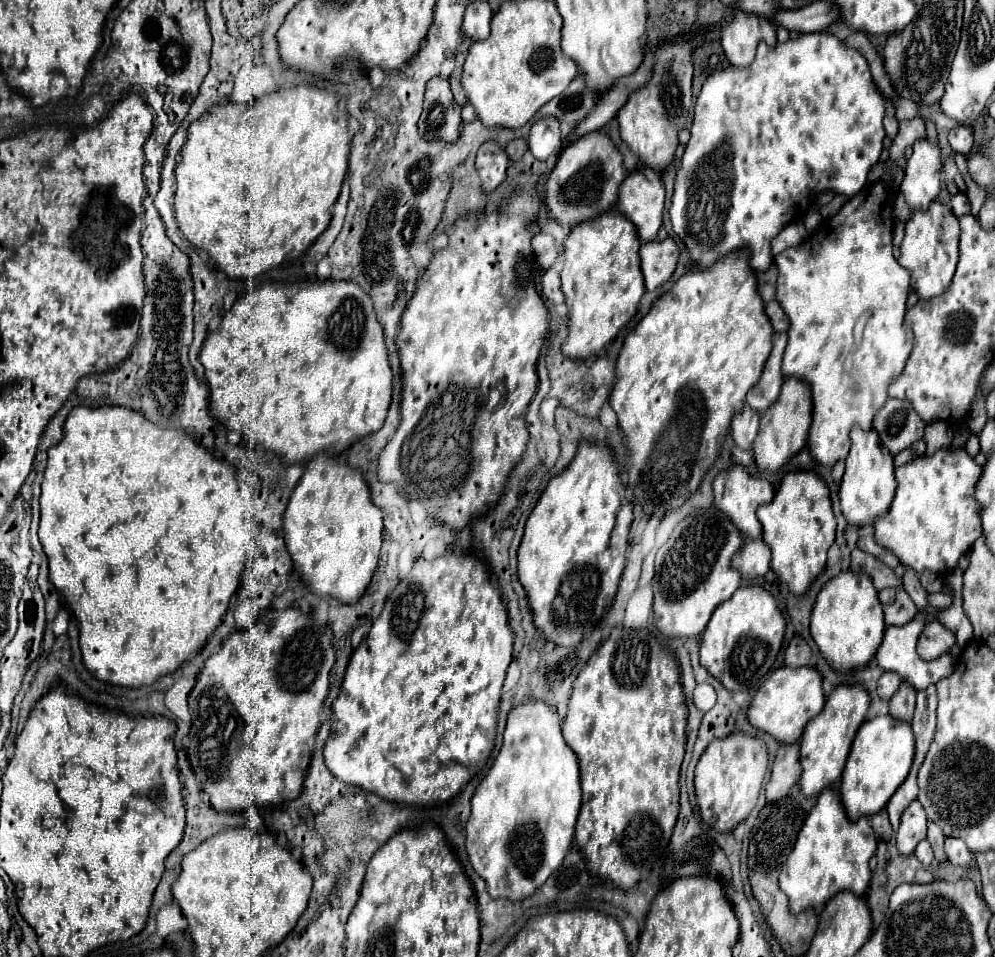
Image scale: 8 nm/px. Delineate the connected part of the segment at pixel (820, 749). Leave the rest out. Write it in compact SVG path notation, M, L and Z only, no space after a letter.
M839 685L827 699L823 711L811 719L811 723L807 723L807 731L803 731L801 735L801 779L799 779L799 789L803 795L807 797L815 797L819 795L823 789L833 787L843 773L853 737L857 733L857 729L861 727L861 723L865 721L869 709L869 693L861 687L861 685Z

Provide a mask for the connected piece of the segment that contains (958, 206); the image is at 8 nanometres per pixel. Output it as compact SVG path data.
M961 191L953 193L953 195L951 195L951 209L953 209L953 213L955 213L957 217L971 213L971 205L969 205L967 195L965 195L965 193L961 193Z

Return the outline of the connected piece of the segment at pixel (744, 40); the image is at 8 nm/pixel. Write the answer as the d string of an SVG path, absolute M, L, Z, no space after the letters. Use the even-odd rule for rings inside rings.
M731 7L731 21L721 31L723 51L735 67L749 67L761 41L771 47L777 45L777 29L773 23L735 7Z

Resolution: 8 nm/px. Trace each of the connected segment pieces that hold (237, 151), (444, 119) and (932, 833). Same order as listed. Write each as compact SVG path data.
M297 85L291 89L281 89L271 95L265 95L257 99L253 105L239 105L239 103L221 103L205 115L203 119L195 121L189 127L187 143L181 151L181 161L177 163L175 177L177 177L177 193L175 193L175 217L179 221L179 229L189 239L189 243L197 249L203 249L209 253L211 261L231 279L255 279L257 275L279 267L281 263L291 263L305 255L305 251L315 243L315 239L327 229L331 221L331 207L337 201L341 193L343 179L347 175L347 157L349 157L349 129L347 129L349 115L339 107L339 97L333 93L327 93L323 89L311 87L311 85Z
M433 77L427 83L425 107L419 119L421 137L427 141L455 143L461 129L461 107L455 103L449 81Z
M929 821L929 835L927 835L927 839L929 839L929 843L931 843L933 851L935 851L935 857L937 857L939 865L947 865L947 861L949 861L949 859L947 859L945 849L943 849L945 835L943 835L943 831L939 829L939 825L935 825L935 823L931 823L931 821Z

